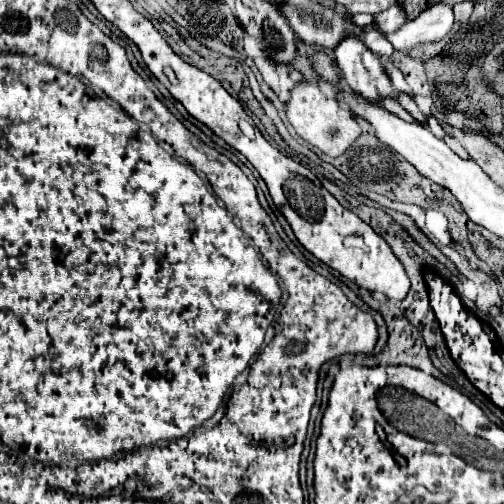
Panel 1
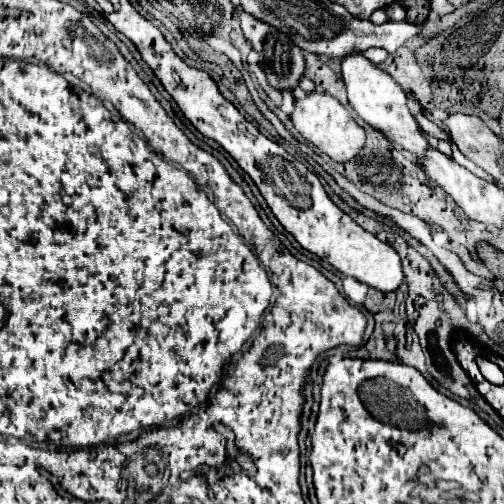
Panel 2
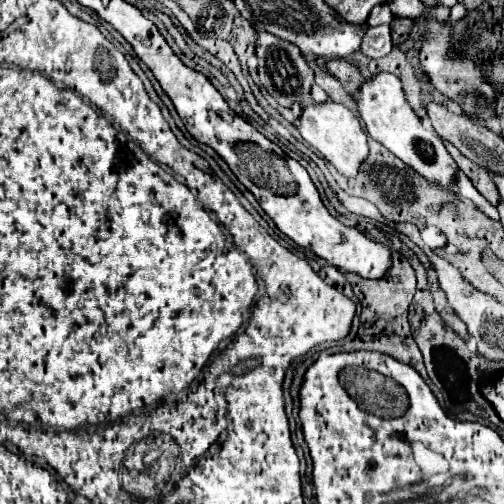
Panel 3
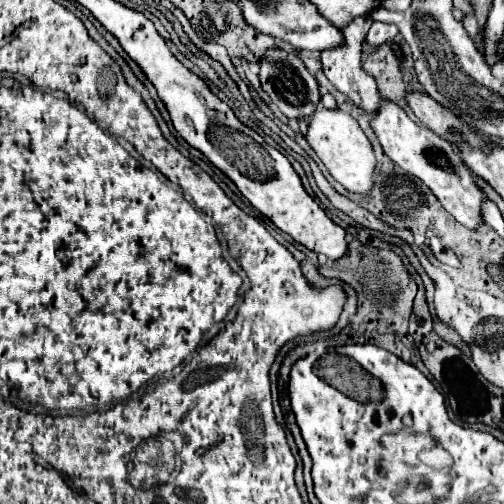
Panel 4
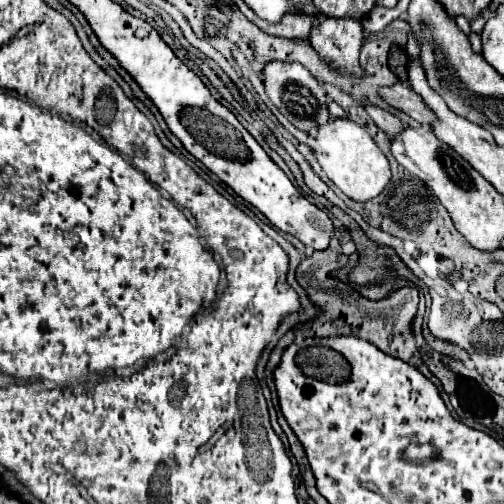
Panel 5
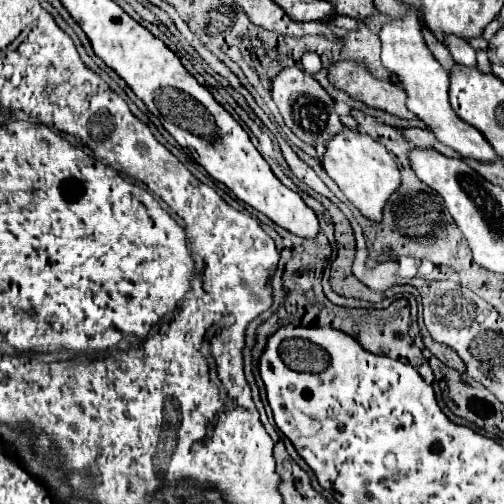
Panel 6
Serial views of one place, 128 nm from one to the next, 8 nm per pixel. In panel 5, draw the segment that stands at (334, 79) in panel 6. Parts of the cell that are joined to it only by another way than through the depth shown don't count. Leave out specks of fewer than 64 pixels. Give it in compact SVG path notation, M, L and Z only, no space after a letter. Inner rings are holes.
M396 82L394 86L382 88L380 94L390 106L394 106L398 110L404 110L416 122L420 122L424 126L432 126L436 122L436 114L424 104L424 100L410 86L406 86L402 82Z

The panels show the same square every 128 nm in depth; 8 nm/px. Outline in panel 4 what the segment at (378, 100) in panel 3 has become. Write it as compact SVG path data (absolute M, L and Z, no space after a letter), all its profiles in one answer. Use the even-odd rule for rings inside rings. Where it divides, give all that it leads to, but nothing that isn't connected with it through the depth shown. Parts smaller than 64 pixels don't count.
M382 100L378 110L372 114L370 126L374 134L378 136L384 152L392 162L396 162L400 168L404 168L408 174L420 178L440 200L440 204L466 228L476 228L482 222L480 216L480 202L484 198L482 190L472 182L468 166L460 160L458 154L454 154L452 144L448 144L444 138L436 136L426 126L416 124L410 120L410 116L392 100Z

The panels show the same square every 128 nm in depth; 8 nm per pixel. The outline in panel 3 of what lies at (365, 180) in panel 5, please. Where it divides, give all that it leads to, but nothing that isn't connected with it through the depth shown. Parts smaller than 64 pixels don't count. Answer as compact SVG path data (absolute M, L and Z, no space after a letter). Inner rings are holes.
M332 100L302 108L302 114L298 118L298 132L310 146L320 152L322 158L332 162L334 168L344 176L356 176L360 162L368 156L366 132L362 130L360 120L346 106Z

